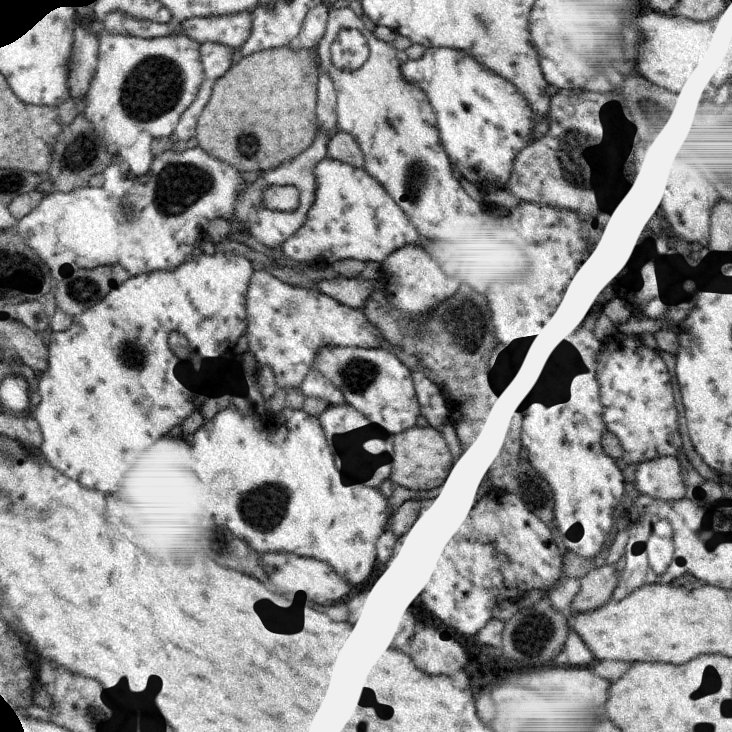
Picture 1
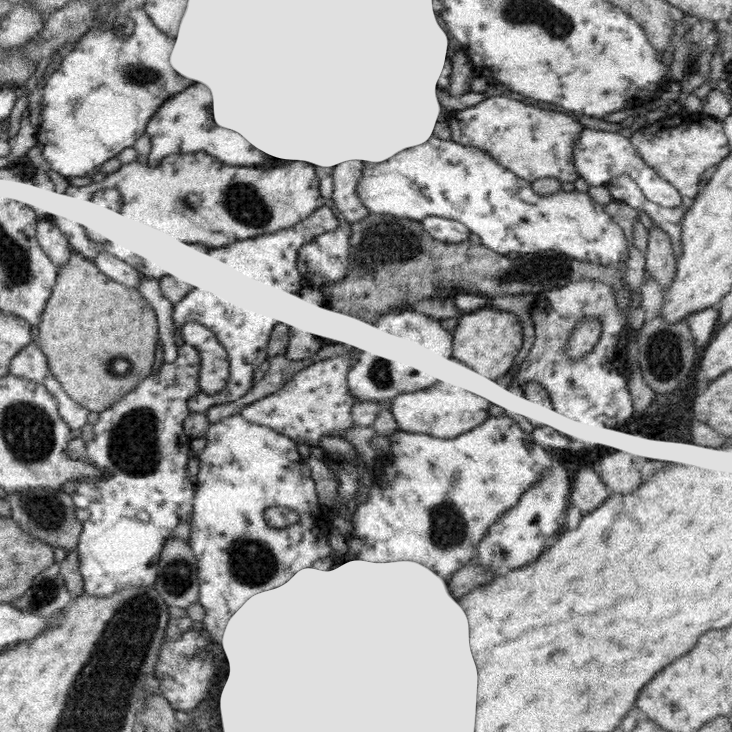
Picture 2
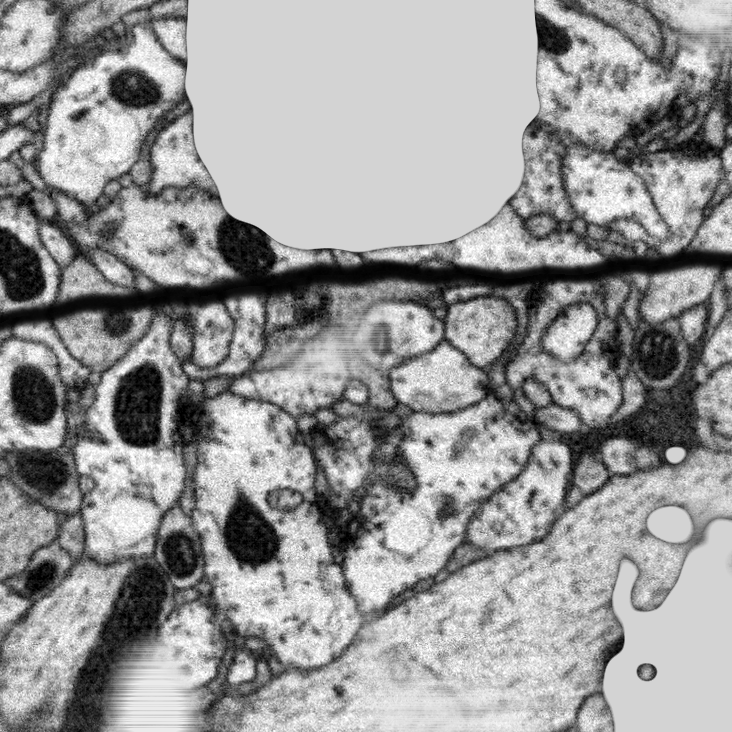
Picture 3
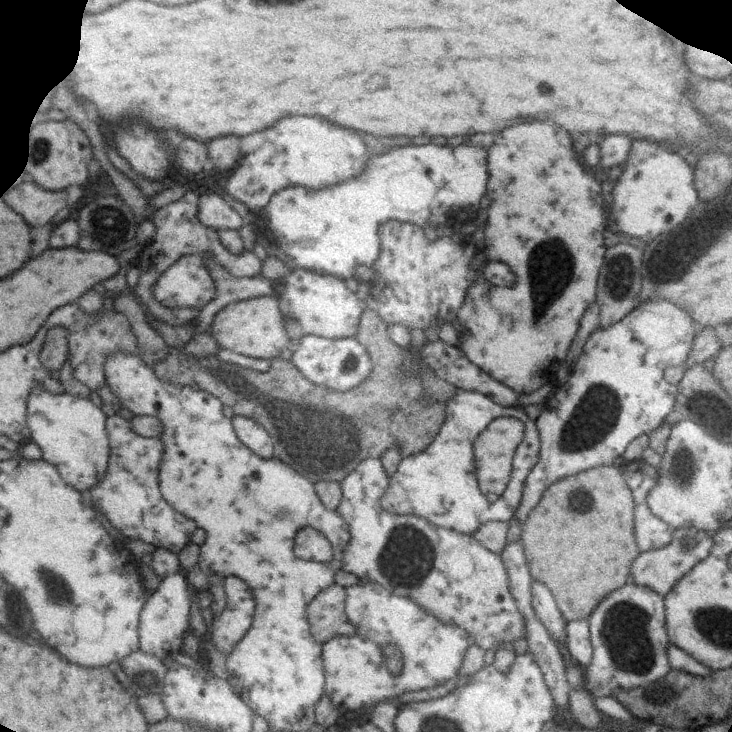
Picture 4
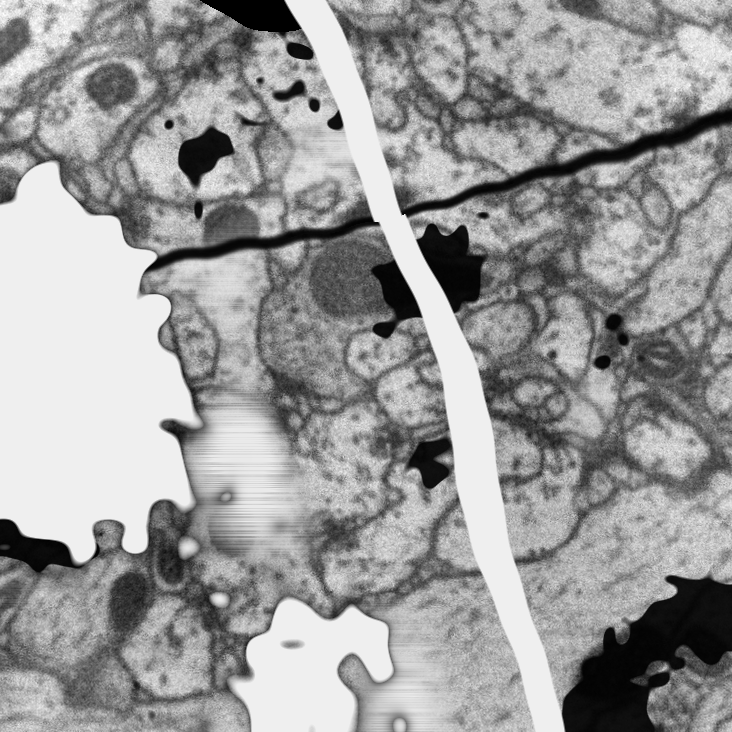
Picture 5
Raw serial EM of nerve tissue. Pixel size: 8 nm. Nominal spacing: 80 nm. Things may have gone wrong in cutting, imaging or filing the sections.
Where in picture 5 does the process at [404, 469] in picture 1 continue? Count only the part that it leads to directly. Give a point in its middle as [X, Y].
[500, 330]

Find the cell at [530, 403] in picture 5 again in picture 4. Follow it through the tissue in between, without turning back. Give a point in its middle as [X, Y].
[179, 231]

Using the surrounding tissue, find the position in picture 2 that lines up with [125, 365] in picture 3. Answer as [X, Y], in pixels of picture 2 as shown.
[122, 404]

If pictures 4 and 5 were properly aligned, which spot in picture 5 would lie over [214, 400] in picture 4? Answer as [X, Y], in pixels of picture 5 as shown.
[491, 252]

